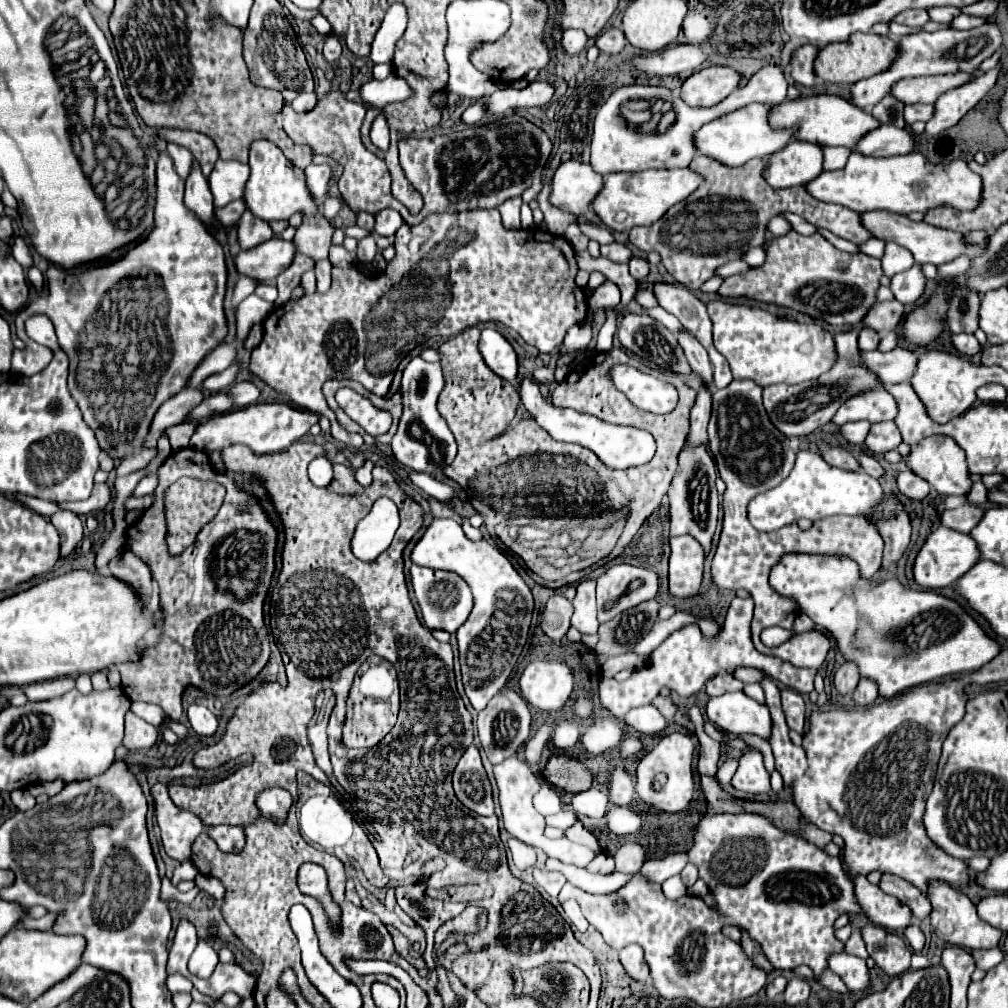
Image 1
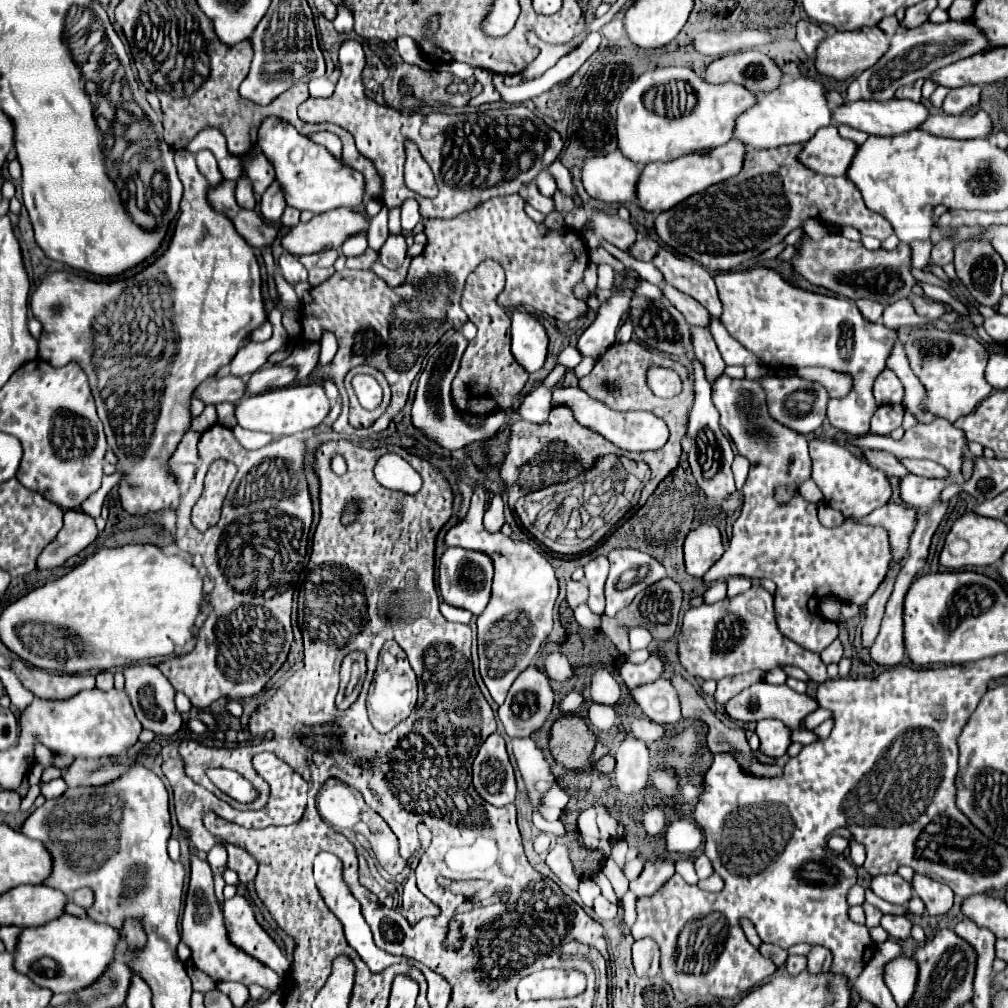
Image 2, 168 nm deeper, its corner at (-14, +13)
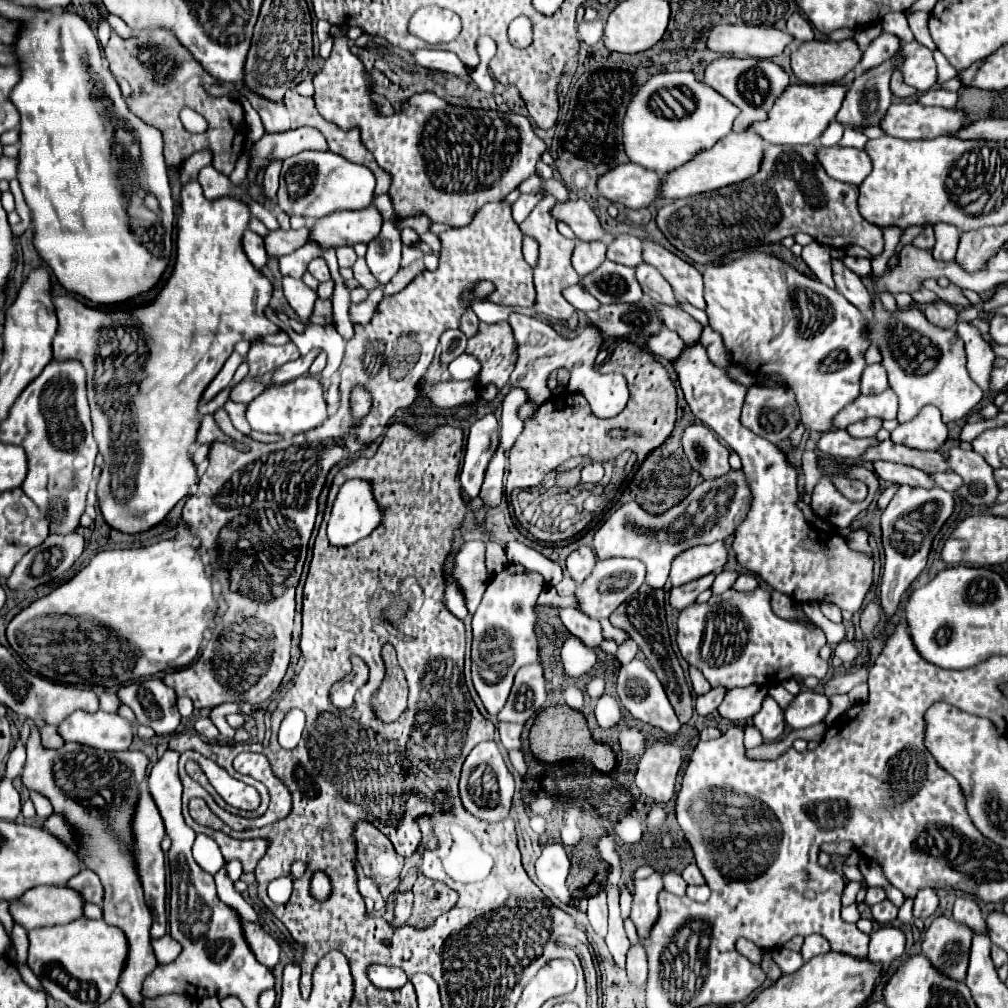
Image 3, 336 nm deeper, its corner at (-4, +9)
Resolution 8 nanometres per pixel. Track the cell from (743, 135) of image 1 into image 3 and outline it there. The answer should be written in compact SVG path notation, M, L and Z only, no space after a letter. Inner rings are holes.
M792 84L786 88L786 94L778 98L778 102L774 104L774 110L770 110L770 118L764 122L756 122L752 130L770 144L790 144L790 146L810 144L818 140L820 134L830 124L830 120L834 120L846 92L848 92L848 86L840 86L840 84L818 84L818 86Z

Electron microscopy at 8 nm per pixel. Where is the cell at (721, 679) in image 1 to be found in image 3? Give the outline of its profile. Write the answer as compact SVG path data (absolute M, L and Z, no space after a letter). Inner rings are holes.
M718 686L718 688L712 688L710 692L698 696L698 698L696 698L696 712L698 712L700 716L708 716L710 712L714 712L714 710L720 706L724 694L726 694L726 688L720 688L720 686Z

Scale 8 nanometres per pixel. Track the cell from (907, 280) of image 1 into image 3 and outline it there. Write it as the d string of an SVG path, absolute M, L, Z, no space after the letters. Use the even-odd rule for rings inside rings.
M938 222L938 224L934 224L934 236L936 236L936 246L932 250L934 258L954 260L958 242L960 242L960 230L956 226Z

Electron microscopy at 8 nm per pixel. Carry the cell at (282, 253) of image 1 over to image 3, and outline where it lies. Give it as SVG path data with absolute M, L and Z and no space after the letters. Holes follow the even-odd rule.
M370 206L366 210L342 210L326 218L320 218L312 226L312 240L316 240L322 250L334 246L354 246L358 242L370 242L380 234L382 214L378 208Z

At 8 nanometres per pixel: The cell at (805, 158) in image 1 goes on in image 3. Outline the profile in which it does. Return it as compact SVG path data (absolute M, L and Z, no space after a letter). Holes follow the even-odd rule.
M820 148L818 162L822 162L824 170L840 182L860 186L864 178L872 172L872 162L864 150L856 148Z

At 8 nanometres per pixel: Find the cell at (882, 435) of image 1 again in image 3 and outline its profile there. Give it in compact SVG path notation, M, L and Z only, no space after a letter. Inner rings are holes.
M866 418L848 426L848 434L854 438L872 438L882 428L880 418Z

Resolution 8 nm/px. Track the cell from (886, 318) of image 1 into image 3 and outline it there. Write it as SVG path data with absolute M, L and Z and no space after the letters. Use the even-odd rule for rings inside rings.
M938 300L932 302L924 308L926 318L930 318L930 322L934 322L940 328L956 328L956 320L958 320L958 312L954 306Z

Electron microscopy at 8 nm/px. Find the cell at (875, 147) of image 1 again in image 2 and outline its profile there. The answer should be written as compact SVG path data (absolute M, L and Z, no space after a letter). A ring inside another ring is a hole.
M982 110L974 116L932 114L918 126L918 130L944 138L986 138L992 132L992 122Z

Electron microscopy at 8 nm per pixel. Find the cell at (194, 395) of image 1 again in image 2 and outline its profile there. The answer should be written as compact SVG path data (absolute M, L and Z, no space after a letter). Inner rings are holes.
M212 376L204 380L194 396L204 402L204 406L220 404L220 402L232 402L236 404L244 394L244 380L238 376Z

